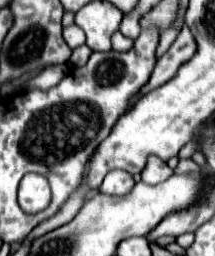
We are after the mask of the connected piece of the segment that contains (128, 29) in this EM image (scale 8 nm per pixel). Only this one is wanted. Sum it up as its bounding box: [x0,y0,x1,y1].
[120,16,140,40]

